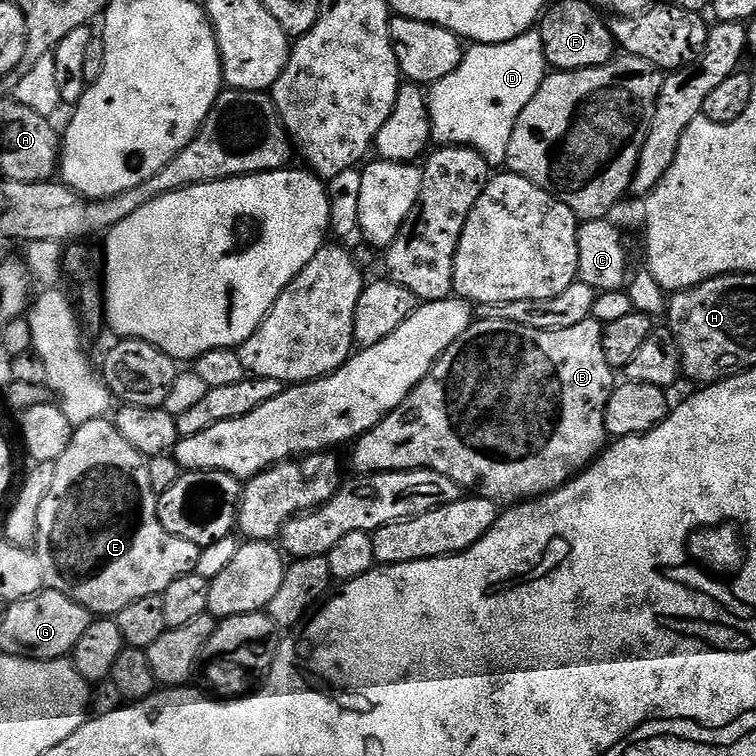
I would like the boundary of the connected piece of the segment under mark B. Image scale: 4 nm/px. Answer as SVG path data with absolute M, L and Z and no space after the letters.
M477 319L462 334L462 338L458 338L458 342L454 342L450 350L442 354L442 358L438 358L430 374L426 374L426 378L418 382L412 393L392 413L382 418L378 426L374 426L351 445L352 464L357 468L355 471L360 474L371 474L413 472L425 468L431 472L446 474L446 478L450 478L450 482L454 482L462 490L477 496L485 496L498 506L515 506L556 492L569 480L575 480L604 451L610 440L606 430L606 406L610 402L612 391L618 387L618 379L616 380L617 373L610 366L610 362L606 362L606 354L602 351L603 333L604 325L593 319L578 322L578 326L570 326L570 330L542 330L530 326L518 326L514 322L505 320Z

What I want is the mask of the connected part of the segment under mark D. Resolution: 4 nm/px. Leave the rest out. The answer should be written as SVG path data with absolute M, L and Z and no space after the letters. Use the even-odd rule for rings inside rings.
M536 30L501 44L472 44L465 51L460 65L450 74L446 74L446 78L427 89L432 140L440 146L457 144L463 148L473 148L478 154L482 154L482 158L486 158L489 166L503 165L506 161L506 150L510 150L510 134L514 134L514 122L518 114L526 110L526 102L530 102L530 98L538 94L549 68L543 54L542 38Z

